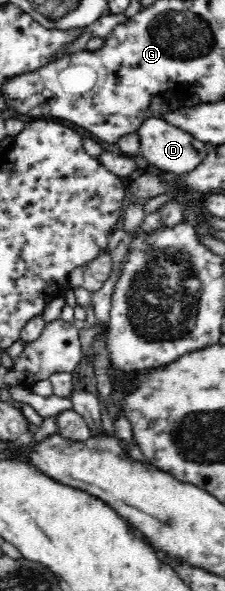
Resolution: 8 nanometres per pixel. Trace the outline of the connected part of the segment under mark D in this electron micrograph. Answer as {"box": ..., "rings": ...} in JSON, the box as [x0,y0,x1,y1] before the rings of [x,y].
{"box":[137,116,208,175],"rings":[[[149,116],[142,122],[137,134],[140,138],[142,156],[148,160],[148,164],[155,166],[161,172],[167,172],[167,174],[182,175],[185,172],[191,172],[205,160],[208,154],[204,142],[154,116]]]}

